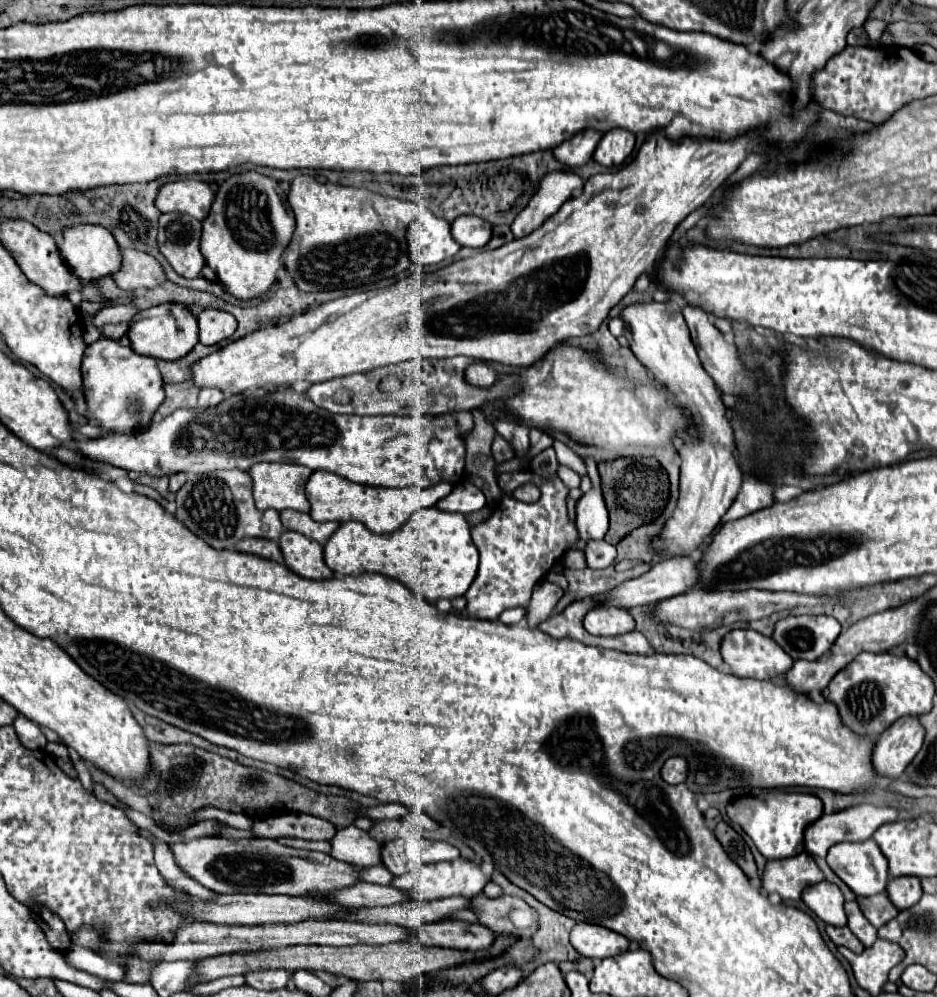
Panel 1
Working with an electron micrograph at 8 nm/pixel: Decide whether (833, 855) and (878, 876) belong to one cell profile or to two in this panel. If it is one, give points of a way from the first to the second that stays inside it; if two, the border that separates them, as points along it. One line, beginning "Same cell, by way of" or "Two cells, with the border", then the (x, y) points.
Same cell, by way of (872, 848), (882, 874)

